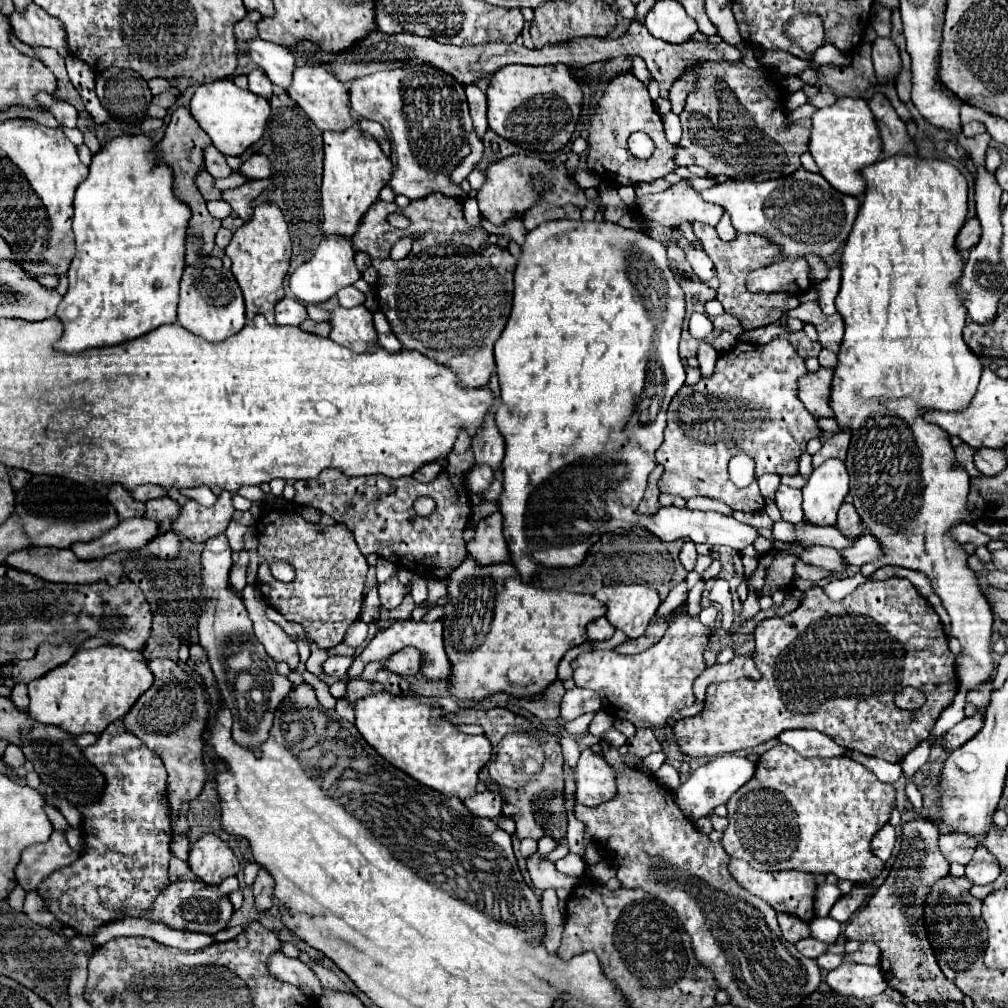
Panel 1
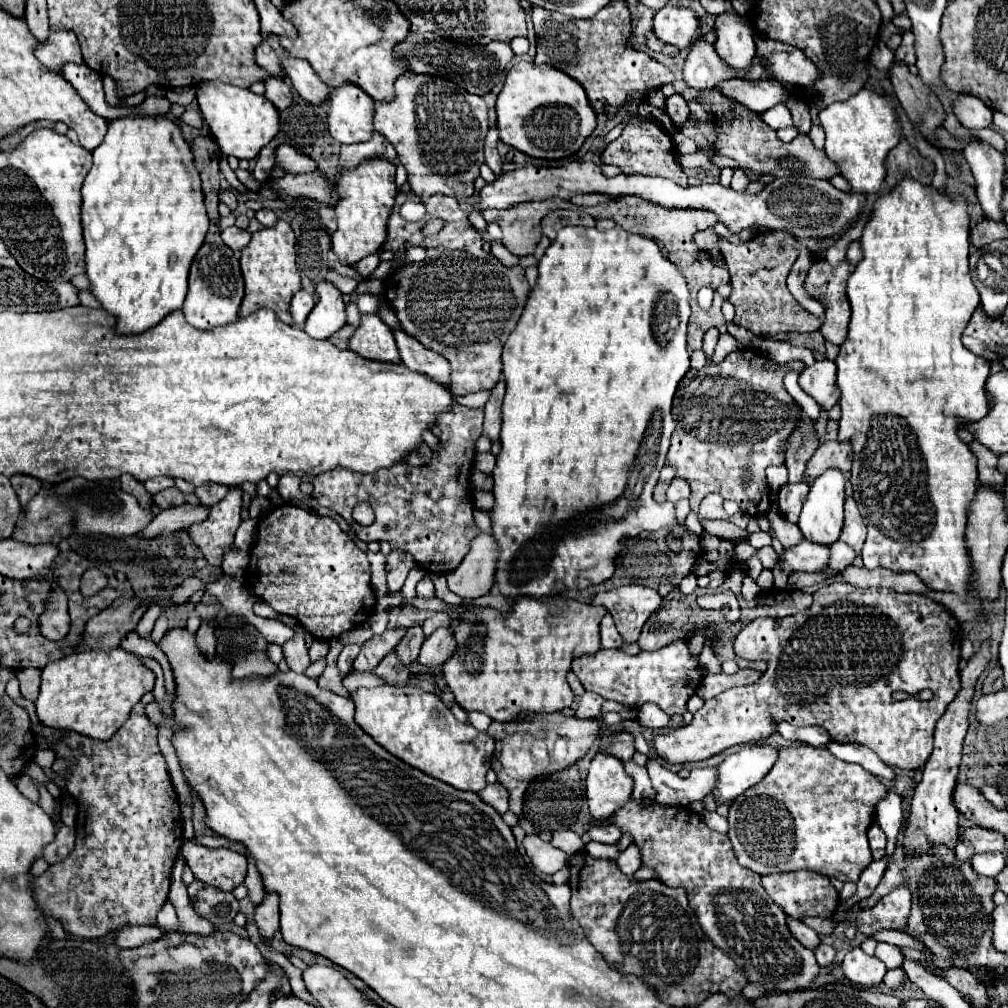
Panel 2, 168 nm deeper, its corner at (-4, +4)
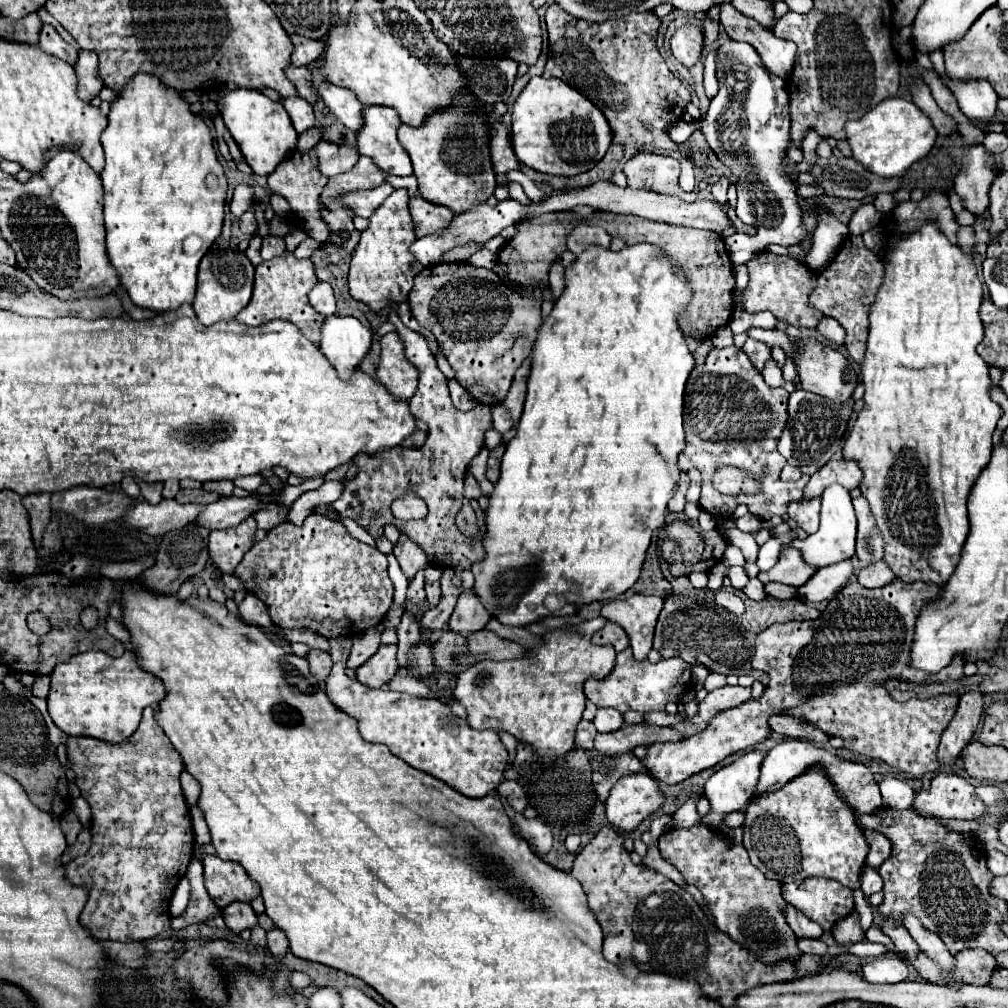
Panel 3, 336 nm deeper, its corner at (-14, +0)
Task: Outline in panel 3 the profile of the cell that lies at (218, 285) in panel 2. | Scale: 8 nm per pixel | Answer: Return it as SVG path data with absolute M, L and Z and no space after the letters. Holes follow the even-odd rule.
M223 233L199 263L197 297L193 301L193 309L197 313L197 319L207 327L213 323L219 323L219 321L235 319L237 313L241 309L245 309L249 299L251 299L253 273L255 273L255 267L251 265L251 261L237 247L237 243L233 243L231 237L227 239Z

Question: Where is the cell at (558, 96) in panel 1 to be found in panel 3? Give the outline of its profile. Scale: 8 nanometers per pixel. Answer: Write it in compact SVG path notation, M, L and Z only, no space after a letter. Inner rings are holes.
M539 75L531 77L515 99L511 121L511 143L517 159L535 171L551 175L579 175L589 171L603 159L613 139L609 123L599 107L567 83Z

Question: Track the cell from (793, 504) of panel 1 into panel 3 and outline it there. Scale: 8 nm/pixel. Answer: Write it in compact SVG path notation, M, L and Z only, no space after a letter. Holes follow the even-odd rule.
M801 499L789 505L787 515L789 519L793 519L801 531L805 531L807 535L815 533L819 527L819 507L821 507L821 499Z

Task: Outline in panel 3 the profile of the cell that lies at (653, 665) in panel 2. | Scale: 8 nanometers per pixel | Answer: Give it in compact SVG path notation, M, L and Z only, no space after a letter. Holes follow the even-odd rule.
M631 649L621 651L619 655L619 671L611 671L609 685L597 685L597 689L585 689L587 699L591 699L597 707L613 707L621 713L633 711L663 711L669 701L679 703L681 695L693 689L691 681L691 665L683 659L661 659L657 663L651 661L635 661Z

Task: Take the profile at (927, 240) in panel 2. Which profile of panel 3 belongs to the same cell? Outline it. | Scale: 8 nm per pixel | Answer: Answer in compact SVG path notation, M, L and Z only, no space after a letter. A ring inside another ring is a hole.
M927 221L925 225L917 227L911 233L905 233L901 237L891 237L887 251L883 255L885 275L879 291L875 293L875 299L869 309L869 339L867 339L867 353L861 363L861 383L865 387L863 395L863 409L859 417L853 423L853 429L849 431L845 445L843 445L843 457L855 459L859 467L863 469L865 477L859 485L863 497L869 501L871 513L877 521L879 533L883 535L885 547L883 547L883 561L891 567L891 571L897 575L897 579L903 579L907 583L913 581L933 581L939 587L947 583L955 567L961 559L961 549L965 545L965 539L969 535L969 521L967 521L967 499L969 491L977 481L977 475L987 467L987 461L991 459L993 443L991 435L997 427L999 417L1003 415L1003 409L989 397L991 391L991 379L989 379L989 365L977 355L975 347L983 341L983 323L979 317L979 307L983 301L983 283L979 279L979 271L975 265L975 257L971 253L965 253L961 245L951 243L943 231L939 231L937 221Z

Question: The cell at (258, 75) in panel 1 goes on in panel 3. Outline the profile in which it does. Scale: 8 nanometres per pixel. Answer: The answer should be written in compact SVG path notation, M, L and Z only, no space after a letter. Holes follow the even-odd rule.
M299 95L283 99L283 107L285 107L285 111L289 113L291 123L293 123L293 127L297 129L297 133L307 131L307 129L315 123L313 107L311 107L305 99L301 99Z

